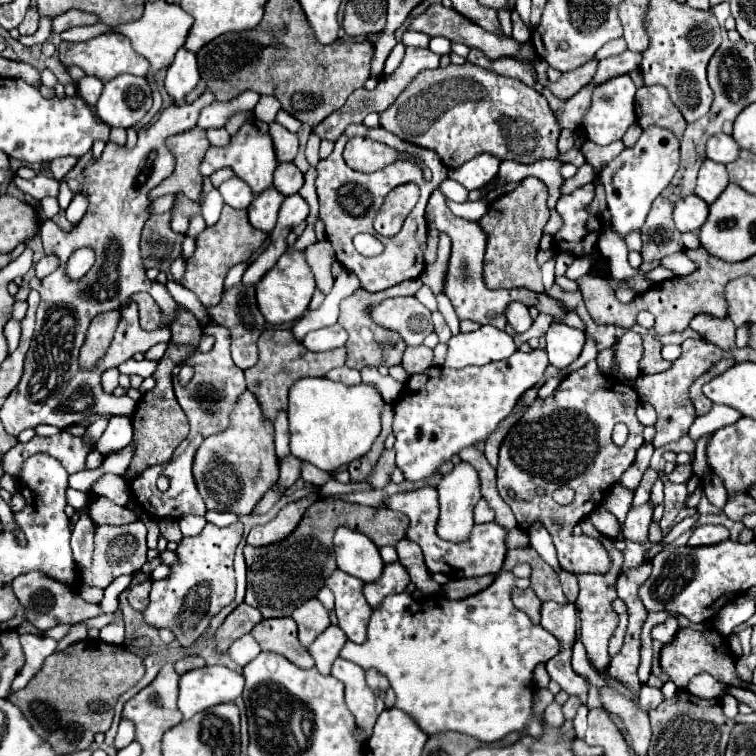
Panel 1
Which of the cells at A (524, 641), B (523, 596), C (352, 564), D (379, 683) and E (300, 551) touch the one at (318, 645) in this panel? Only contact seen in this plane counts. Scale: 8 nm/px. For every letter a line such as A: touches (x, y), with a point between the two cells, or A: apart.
A: touches (341, 648)
B: apart
C: apart
D: apart
E: apart

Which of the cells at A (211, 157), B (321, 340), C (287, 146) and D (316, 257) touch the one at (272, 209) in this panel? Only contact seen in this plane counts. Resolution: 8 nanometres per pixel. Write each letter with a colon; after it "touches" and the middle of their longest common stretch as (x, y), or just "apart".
A: touches (263, 190)
B: apart
C: apart
D: apart

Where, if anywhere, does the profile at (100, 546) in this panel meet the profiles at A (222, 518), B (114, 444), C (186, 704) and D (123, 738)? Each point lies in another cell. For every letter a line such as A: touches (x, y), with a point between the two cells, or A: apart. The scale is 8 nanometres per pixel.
A: apart
B: apart
C: apart
D: apart

